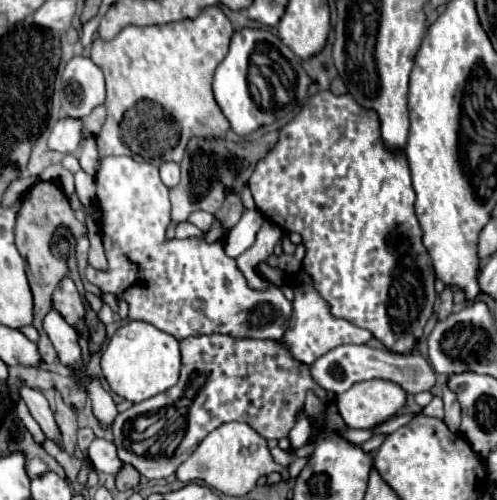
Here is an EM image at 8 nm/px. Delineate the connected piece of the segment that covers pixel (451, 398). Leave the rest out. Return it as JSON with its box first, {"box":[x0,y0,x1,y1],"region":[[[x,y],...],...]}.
{"box":[442,386,462,433],"region":[[[444,386],[442,400],[444,400],[444,410],[446,410],[444,422],[446,422],[446,426],[450,426],[450,431],[456,433],[459,431],[462,420],[461,407],[456,398],[456,394],[448,386]]]}

